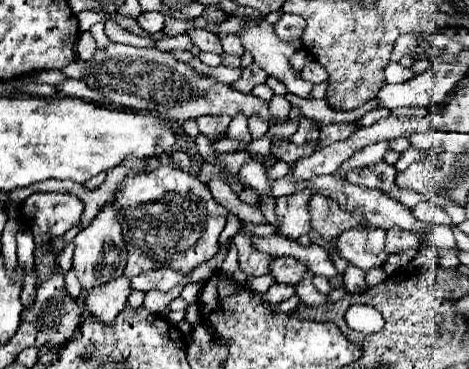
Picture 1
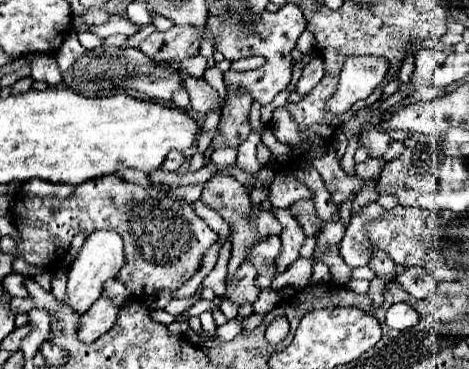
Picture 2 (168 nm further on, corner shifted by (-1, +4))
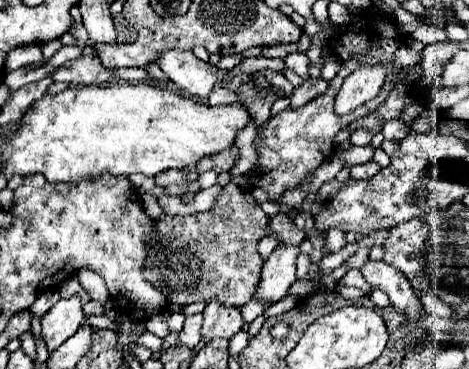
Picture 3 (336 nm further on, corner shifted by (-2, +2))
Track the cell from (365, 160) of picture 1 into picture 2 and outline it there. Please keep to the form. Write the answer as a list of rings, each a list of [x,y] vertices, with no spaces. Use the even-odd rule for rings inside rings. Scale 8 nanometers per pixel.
[[[341,218],[339,221],[323,222],[321,231],[317,237],[316,250],[320,254],[326,248],[339,244],[345,234],[345,225]]]

